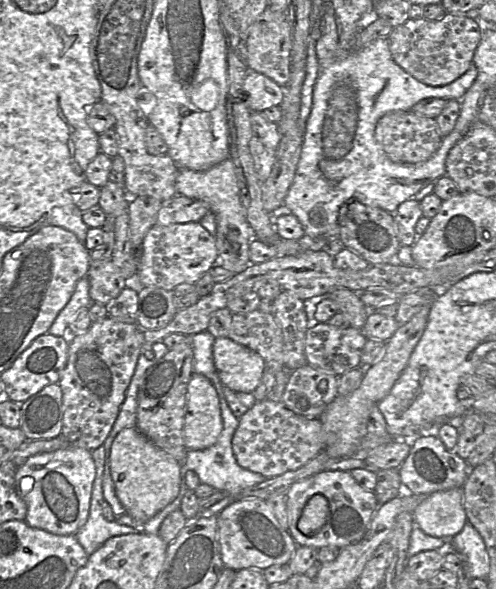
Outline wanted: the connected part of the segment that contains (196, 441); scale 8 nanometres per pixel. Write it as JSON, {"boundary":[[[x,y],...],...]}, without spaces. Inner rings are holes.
{"boundary":[[[193,373],[187,388],[184,442],[189,450],[204,450],[217,442],[223,429],[220,402],[211,381]]]}

